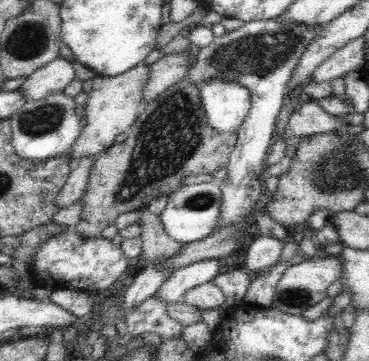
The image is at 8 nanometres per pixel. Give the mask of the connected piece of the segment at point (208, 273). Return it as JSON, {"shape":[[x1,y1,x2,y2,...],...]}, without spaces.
{"shape":[[218,258,203,259,173,271,172,275,162,283,160,289,154,293,166,305,183,299,187,291,197,285,211,282,218,274]]}

